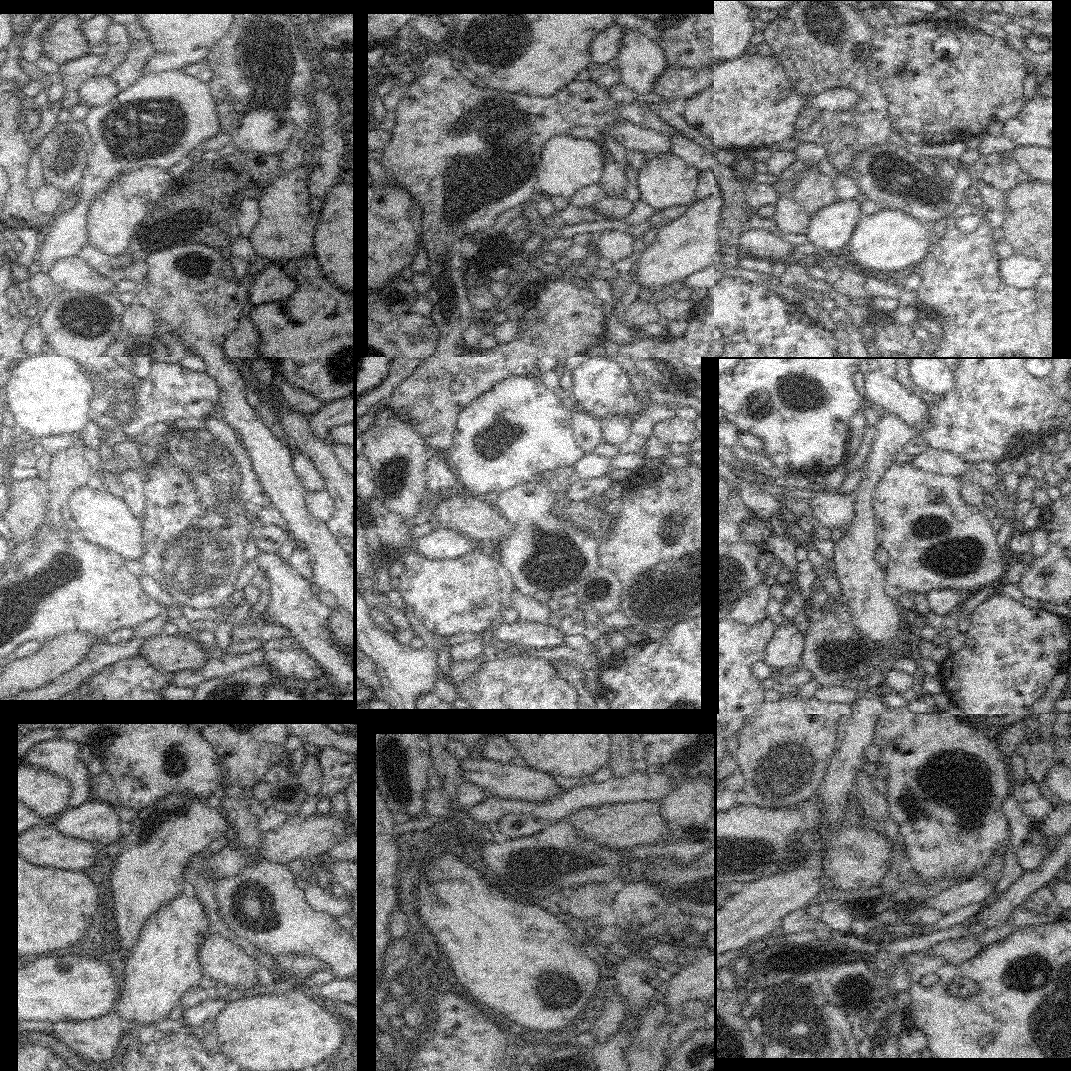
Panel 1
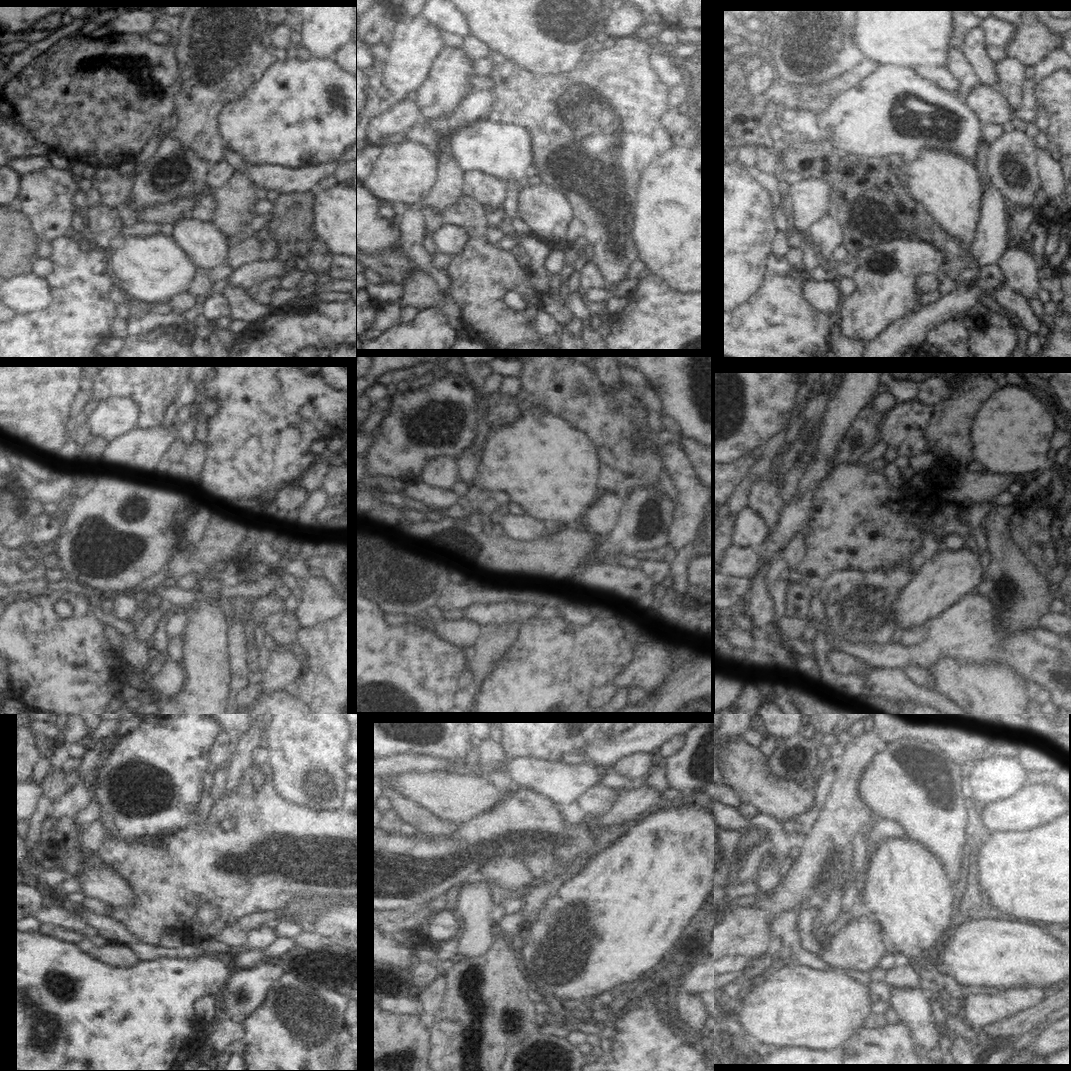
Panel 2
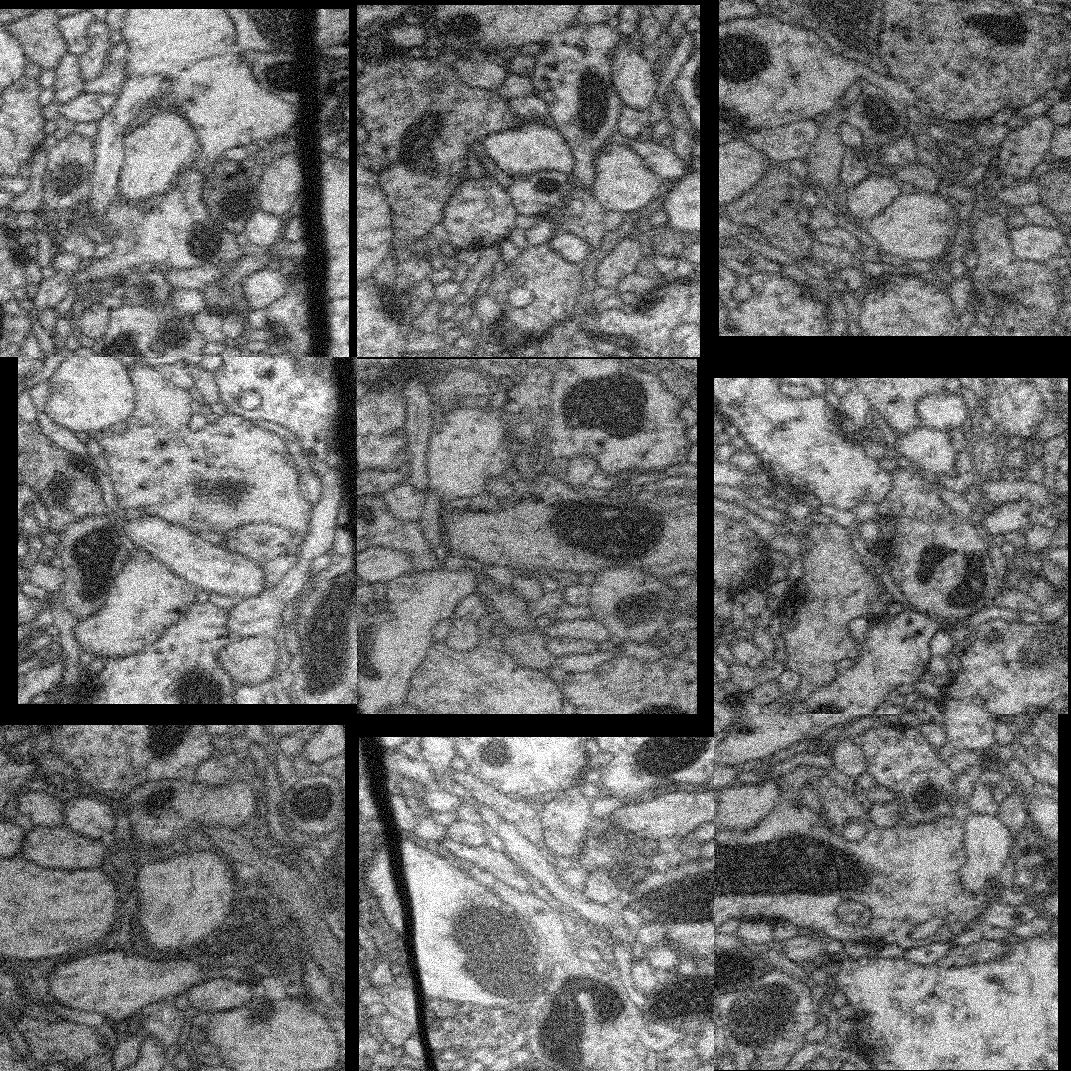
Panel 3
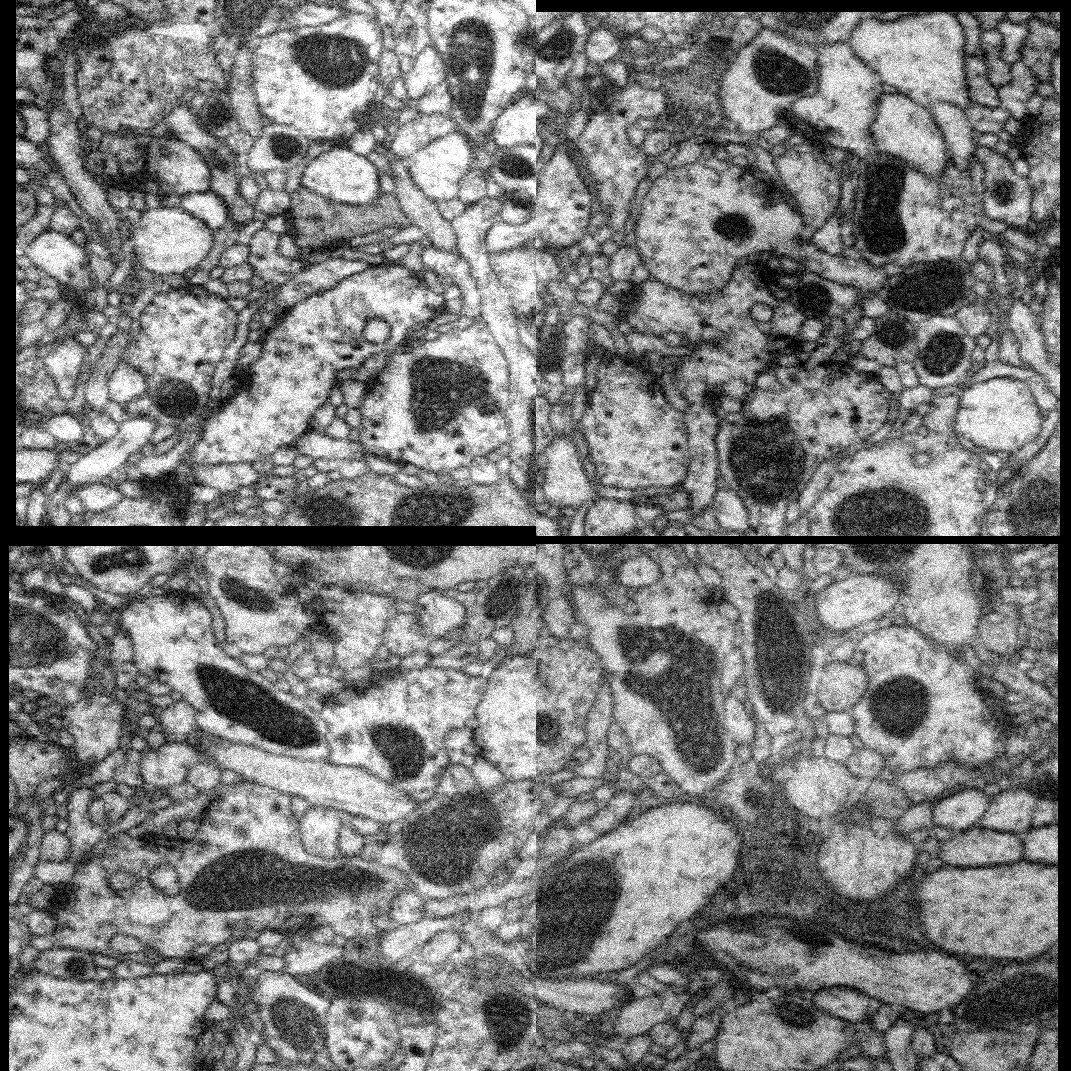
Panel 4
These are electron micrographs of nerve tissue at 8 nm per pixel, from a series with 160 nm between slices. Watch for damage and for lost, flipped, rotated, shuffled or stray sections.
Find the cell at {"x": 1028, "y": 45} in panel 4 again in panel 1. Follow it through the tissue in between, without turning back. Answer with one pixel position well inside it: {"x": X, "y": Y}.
{"x": 64, "y": 42}

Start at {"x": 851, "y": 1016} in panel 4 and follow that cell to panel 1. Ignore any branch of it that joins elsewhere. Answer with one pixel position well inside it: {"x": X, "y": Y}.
{"x": 223, "y": 962}

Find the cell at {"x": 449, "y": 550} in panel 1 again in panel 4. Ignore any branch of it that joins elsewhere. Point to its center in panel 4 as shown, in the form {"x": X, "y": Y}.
{"x": 641, "y": 571}

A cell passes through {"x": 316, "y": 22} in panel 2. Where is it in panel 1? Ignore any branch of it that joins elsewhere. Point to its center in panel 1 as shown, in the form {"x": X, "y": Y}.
{"x": 725, "y": 26}

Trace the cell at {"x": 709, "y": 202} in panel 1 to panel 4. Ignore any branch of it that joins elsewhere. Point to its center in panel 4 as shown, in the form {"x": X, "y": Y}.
{"x": 342, "y": 177}

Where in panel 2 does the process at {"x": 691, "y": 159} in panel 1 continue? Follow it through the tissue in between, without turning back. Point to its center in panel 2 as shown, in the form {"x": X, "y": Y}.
{"x": 400, "y": 116}

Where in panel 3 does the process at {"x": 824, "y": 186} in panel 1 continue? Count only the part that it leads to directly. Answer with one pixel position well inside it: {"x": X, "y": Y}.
{"x": 825, "y": 160}

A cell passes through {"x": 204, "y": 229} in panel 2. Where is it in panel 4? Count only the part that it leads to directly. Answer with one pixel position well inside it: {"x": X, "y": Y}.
{"x": 206, "y": 207}

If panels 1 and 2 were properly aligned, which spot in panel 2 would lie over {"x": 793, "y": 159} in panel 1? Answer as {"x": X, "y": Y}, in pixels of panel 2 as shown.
{"x": 252, "y": 177}

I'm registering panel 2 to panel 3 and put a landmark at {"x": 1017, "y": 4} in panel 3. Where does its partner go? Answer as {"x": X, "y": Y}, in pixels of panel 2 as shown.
{"x": 49, "y": 42}

